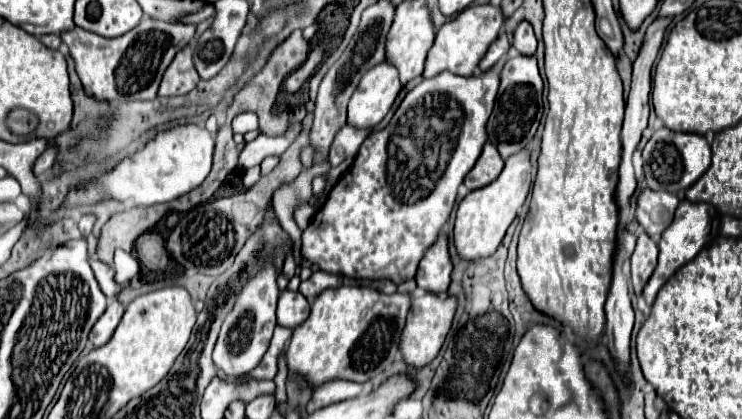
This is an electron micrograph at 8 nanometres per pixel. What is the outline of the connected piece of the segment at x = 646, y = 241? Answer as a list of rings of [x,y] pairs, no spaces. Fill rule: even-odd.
[[[640,233],[638,241],[636,241],[636,249],[630,259],[632,259],[632,287],[640,295],[656,267],[658,245],[646,233]]]

